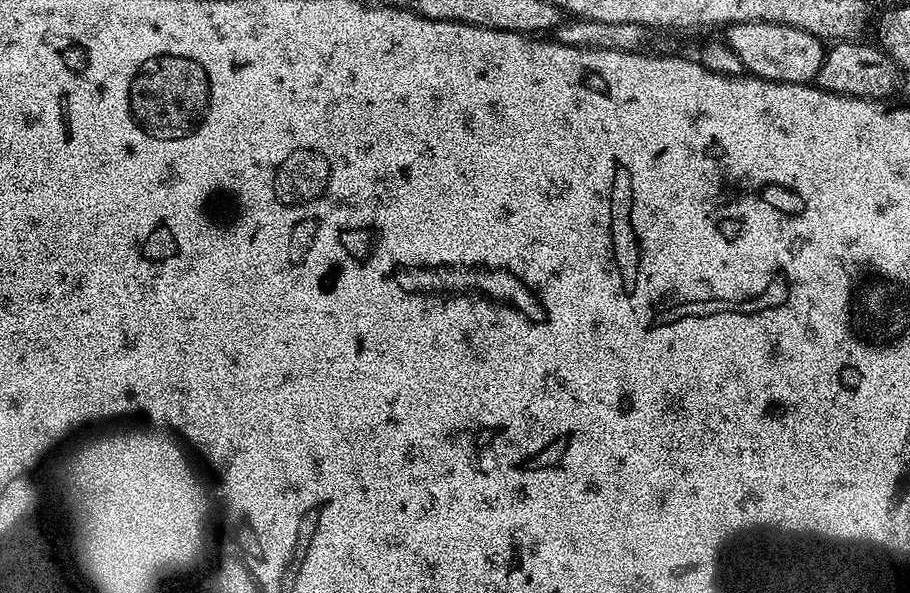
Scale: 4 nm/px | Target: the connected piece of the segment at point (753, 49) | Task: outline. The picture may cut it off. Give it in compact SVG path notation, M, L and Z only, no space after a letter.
M738 22L727 25L726 43L742 62L744 72L761 80L783 84L812 84L824 61L825 41L794 26L774 22Z

